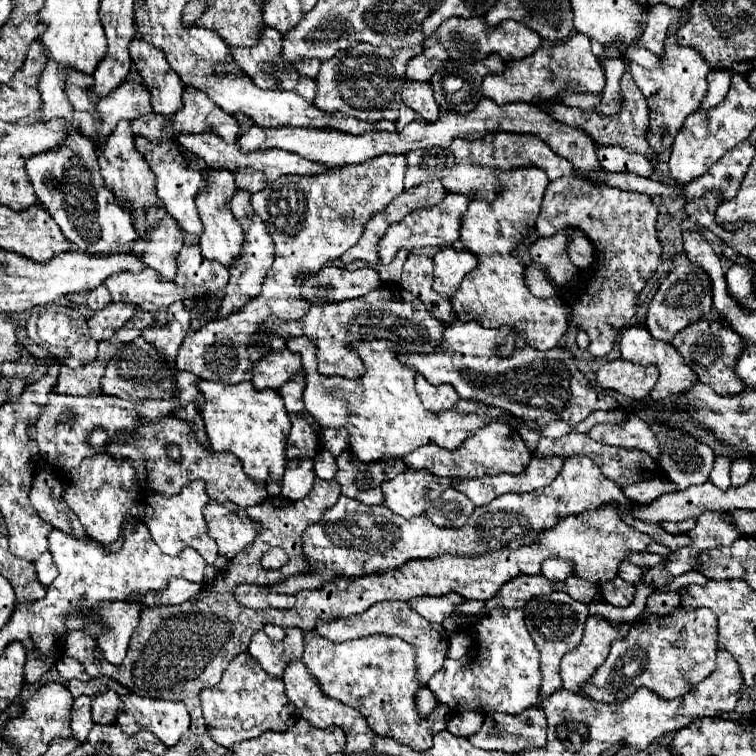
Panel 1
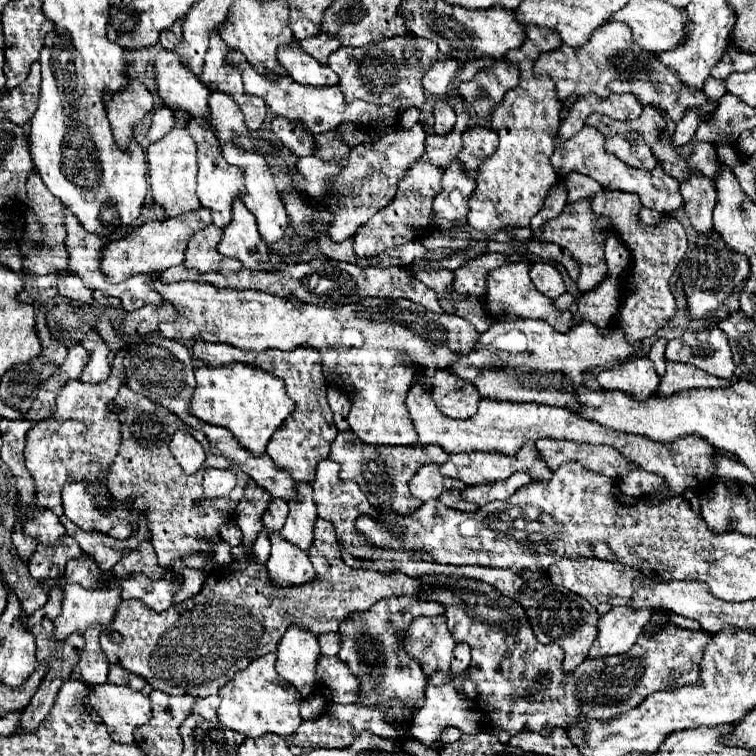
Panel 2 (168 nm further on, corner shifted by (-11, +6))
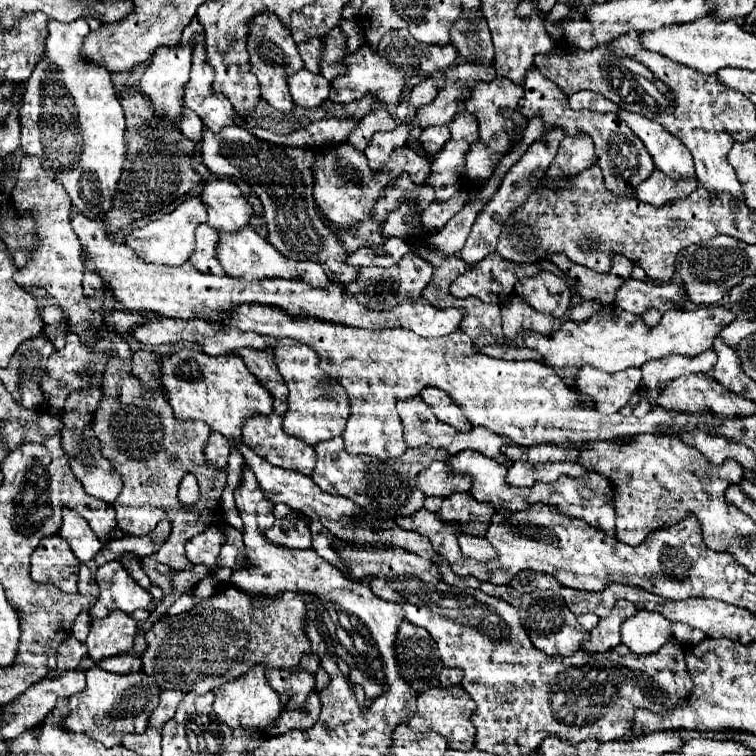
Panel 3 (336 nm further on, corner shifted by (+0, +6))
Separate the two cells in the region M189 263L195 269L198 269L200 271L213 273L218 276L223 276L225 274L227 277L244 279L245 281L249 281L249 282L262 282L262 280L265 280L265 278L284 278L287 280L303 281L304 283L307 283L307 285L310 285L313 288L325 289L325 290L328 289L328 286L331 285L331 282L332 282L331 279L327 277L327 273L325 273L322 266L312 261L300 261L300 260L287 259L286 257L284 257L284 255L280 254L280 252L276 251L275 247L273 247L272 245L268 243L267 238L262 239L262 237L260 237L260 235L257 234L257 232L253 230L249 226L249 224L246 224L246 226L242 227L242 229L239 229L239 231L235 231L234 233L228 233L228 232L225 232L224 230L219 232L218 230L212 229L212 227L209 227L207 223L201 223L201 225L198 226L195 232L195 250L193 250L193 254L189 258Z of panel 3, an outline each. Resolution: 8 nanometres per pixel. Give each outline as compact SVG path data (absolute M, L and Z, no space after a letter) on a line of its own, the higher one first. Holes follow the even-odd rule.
M201 223L195 232L195 250L189 258L189 263L200 271L213 273L218 276L225 274L217 256L219 231Z
M249 224L234 233L220 231L217 256L227 277L244 279L249 282L262 282L265 278L284 278L303 281L313 288L325 290L332 282L322 266L312 261L287 259L268 243L267 238L262 239Z

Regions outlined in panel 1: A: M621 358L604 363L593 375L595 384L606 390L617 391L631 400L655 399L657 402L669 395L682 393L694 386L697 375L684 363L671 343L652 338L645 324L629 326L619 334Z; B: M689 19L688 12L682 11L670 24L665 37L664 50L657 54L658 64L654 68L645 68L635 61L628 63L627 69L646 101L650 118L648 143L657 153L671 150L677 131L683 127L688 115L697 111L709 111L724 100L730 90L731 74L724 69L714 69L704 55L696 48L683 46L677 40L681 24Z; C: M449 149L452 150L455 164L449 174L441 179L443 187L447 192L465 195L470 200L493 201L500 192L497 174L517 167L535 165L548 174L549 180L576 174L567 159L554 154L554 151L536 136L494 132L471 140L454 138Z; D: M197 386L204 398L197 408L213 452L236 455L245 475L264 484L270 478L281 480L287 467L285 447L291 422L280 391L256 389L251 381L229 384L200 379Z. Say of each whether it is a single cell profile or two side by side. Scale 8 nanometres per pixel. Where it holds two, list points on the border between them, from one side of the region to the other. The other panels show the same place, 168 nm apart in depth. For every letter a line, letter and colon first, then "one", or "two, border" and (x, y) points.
A: two, border (621, 358), (644, 366), (653, 365), (656, 368), (658, 378), (648, 393), (648, 398)
B: two, border (712, 67), (705, 74), (706, 89), (697, 106), (697, 110)
C: one
D: one

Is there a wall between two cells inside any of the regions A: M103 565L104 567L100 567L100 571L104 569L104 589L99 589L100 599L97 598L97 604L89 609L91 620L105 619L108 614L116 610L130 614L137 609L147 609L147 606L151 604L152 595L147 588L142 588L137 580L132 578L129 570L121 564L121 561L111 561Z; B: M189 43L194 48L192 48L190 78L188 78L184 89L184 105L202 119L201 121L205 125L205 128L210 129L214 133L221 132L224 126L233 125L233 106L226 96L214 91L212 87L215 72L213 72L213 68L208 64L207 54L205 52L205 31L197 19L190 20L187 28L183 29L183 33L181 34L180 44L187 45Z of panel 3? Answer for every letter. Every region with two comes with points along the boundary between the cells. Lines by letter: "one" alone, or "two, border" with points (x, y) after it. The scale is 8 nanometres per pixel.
A: one
B: one

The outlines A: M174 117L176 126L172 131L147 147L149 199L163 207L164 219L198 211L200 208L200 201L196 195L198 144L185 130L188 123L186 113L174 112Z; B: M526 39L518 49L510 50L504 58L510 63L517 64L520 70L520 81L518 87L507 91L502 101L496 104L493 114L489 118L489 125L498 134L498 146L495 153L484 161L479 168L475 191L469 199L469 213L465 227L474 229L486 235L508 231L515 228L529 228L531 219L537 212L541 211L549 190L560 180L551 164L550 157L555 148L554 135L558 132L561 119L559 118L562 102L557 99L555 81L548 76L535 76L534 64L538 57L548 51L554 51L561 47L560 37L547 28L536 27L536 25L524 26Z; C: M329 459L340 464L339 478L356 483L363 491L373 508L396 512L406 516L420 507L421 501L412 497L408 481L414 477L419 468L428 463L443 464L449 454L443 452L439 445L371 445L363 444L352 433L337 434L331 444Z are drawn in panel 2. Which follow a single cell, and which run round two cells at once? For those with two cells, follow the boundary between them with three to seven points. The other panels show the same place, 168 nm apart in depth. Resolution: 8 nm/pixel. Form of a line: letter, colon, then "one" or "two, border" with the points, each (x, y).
A: one
B: one
C: one

